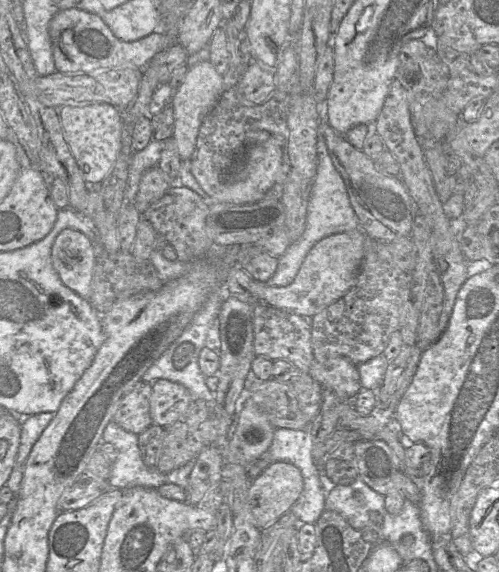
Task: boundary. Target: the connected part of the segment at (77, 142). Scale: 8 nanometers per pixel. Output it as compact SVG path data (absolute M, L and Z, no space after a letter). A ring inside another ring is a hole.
M93 102L85 106L64 105L59 119L64 138L89 186L101 184L117 161L122 148L121 111L106 102Z

